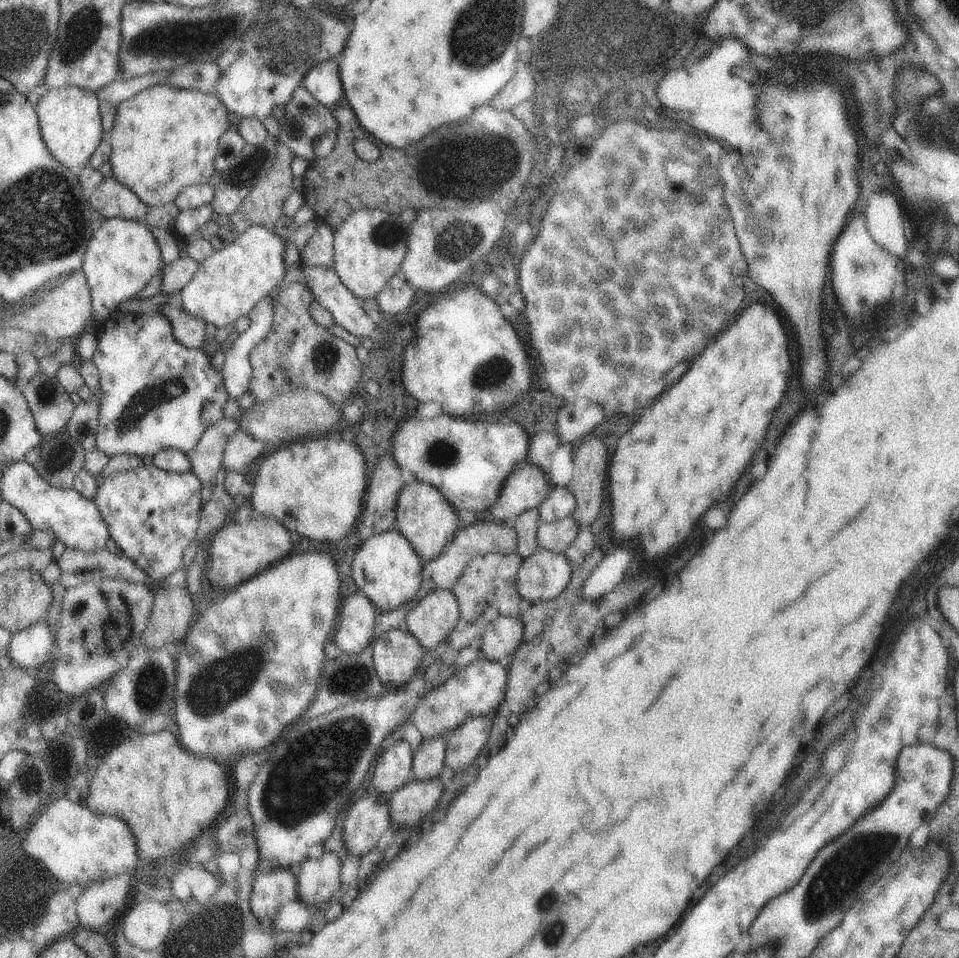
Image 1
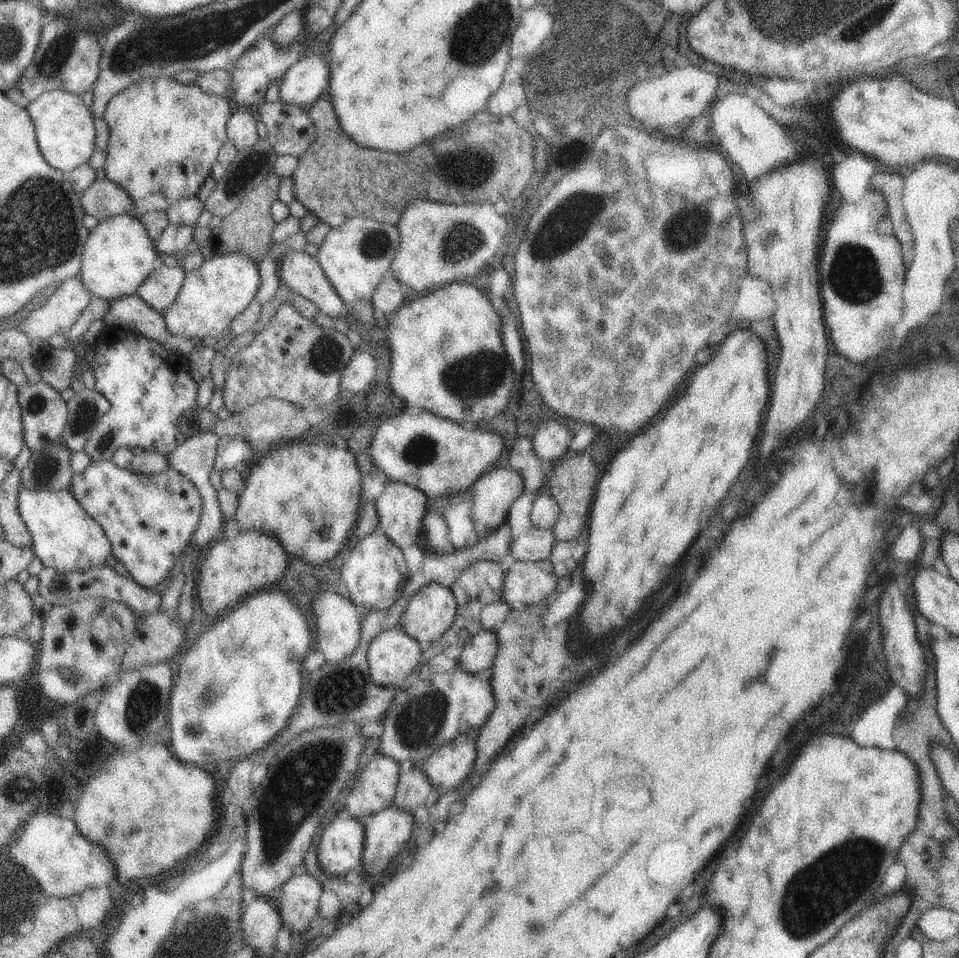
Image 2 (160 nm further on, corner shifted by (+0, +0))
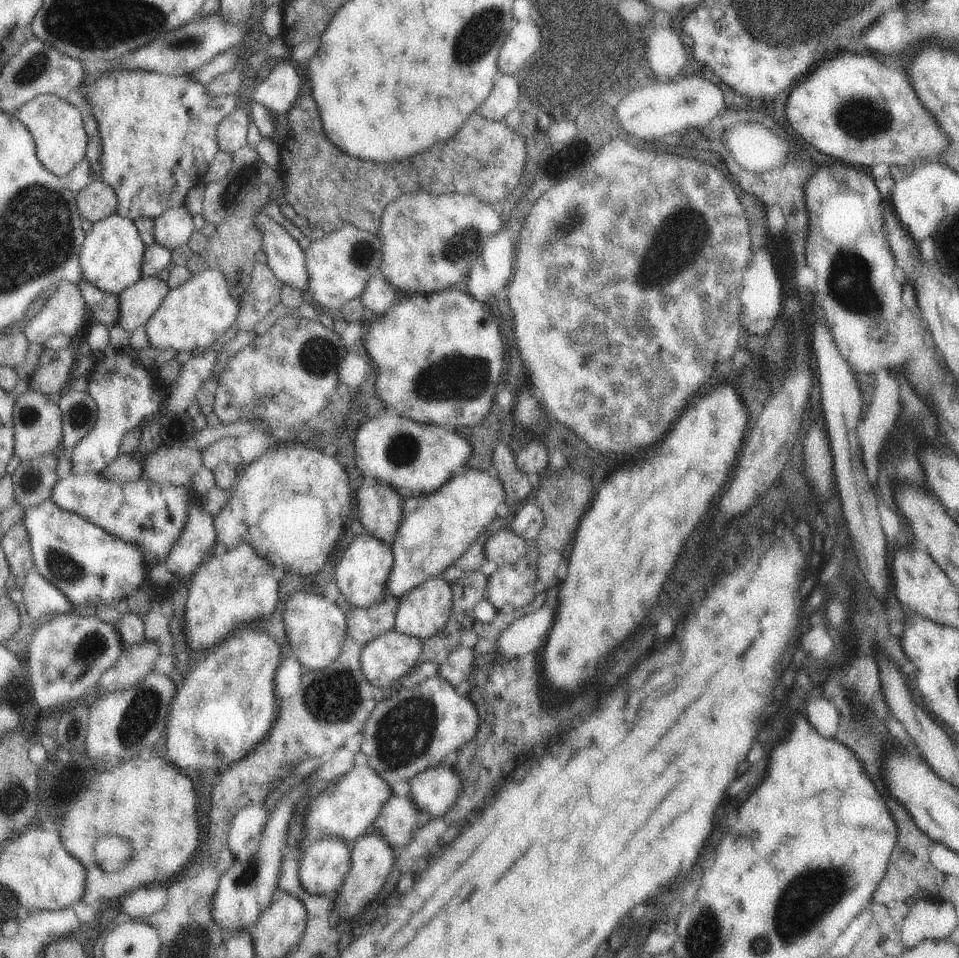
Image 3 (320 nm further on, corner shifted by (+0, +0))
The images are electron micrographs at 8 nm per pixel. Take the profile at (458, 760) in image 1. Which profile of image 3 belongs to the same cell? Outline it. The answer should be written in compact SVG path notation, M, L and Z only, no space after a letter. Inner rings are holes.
M455 756L410 779L410 800L418 812L428 812L430 820L444 816L459 795L461 780L453 766Z

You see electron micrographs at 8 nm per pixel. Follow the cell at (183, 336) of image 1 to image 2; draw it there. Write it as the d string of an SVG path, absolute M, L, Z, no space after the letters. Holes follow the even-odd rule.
M134 293L113 301L103 316L106 327L120 327L158 341L167 352L190 356L195 350L194 341L174 336L166 328L164 314L157 313Z

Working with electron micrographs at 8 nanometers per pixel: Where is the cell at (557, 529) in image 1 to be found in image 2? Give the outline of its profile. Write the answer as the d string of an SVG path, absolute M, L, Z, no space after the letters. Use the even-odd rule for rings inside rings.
M530 528L528 532L512 540L508 561L538 562L549 560L555 538L552 529Z

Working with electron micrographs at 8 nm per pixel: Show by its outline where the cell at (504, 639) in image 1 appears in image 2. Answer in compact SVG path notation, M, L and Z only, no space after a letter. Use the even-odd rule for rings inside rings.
M482 629L463 648L458 660L458 666L467 673L476 675L482 670L492 668L497 651L497 638L495 632Z

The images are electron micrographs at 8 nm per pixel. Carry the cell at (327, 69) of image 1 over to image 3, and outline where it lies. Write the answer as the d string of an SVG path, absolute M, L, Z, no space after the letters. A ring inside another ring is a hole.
M288 62L270 64L271 73L256 86L254 102L267 106L276 114L289 112L304 86L305 78Z

